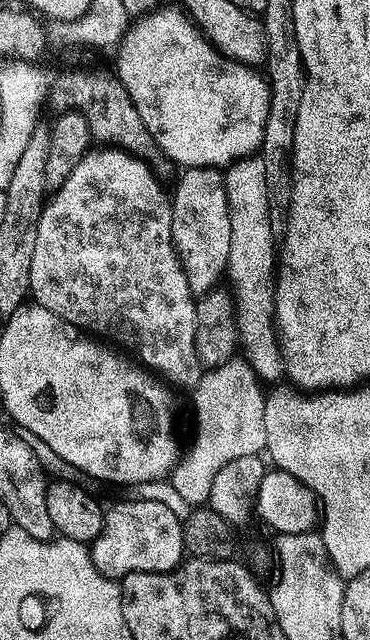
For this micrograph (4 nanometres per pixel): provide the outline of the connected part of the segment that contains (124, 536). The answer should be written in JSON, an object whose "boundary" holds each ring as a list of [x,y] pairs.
{"boundary":[[[124,498],[123,503],[108,506],[103,513],[101,533],[89,545],[91,560],[105,577],[122,581],[134,571],[174,571],[184,562],[180,519],[161,501]]]}

